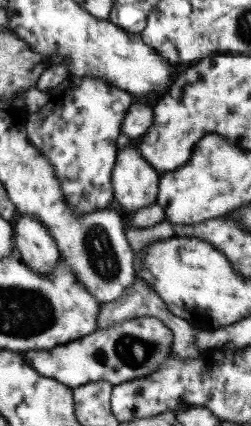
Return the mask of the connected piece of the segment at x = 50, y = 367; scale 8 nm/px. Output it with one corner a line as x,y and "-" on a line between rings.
141,316
108,328
97,328
90,334
48,350
28,350
22,355
30,368
71,389
102,379
117,385
155,372
169,356
172,341
172,331
160,320

